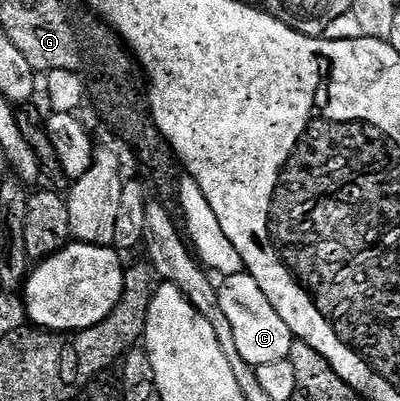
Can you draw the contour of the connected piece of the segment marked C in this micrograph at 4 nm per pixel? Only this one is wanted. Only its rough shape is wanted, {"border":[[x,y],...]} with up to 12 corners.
{"border":[[227,277],[218,306],[249,365],[289,358],[294,332],[260,283]]}

